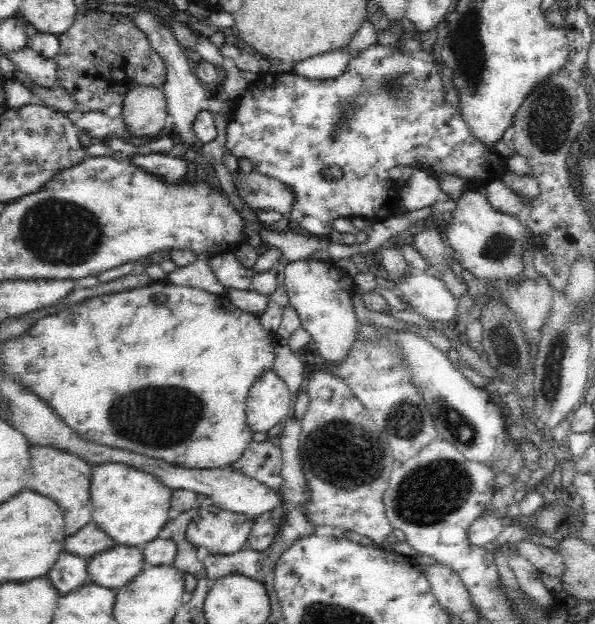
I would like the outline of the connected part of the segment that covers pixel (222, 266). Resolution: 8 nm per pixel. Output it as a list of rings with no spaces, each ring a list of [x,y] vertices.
[[[234,253],[219,254],[208,258],[211,269],[224,287],[249,290],[254,275],[253,269],[244,267],[237,261]]]

